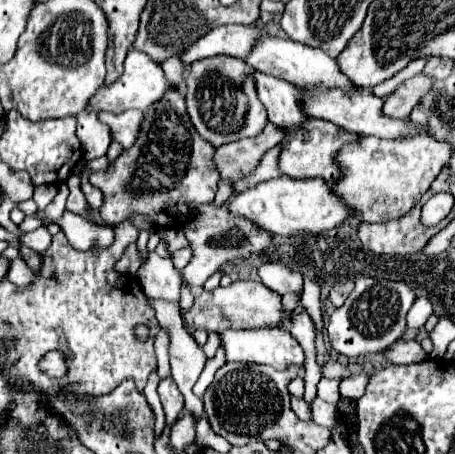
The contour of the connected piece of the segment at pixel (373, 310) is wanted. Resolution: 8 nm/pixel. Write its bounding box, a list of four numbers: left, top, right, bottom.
[328,276,416,358]

